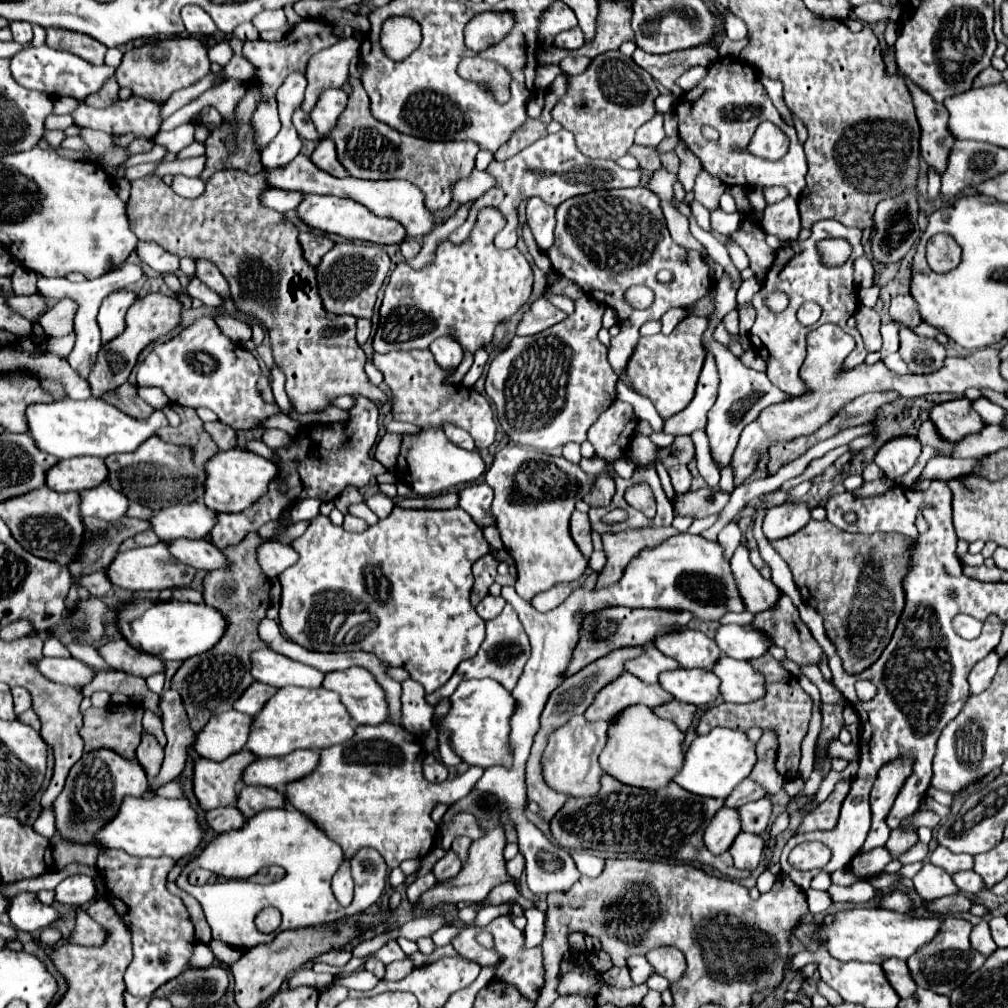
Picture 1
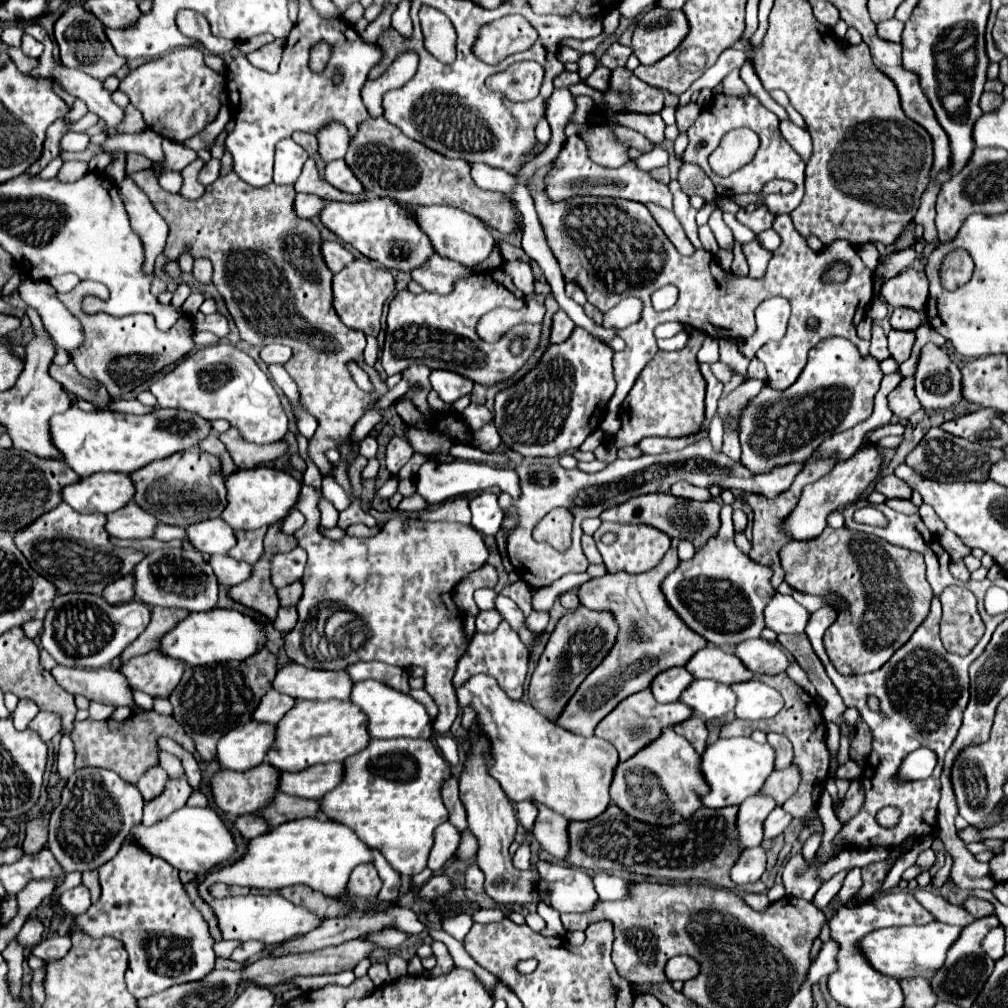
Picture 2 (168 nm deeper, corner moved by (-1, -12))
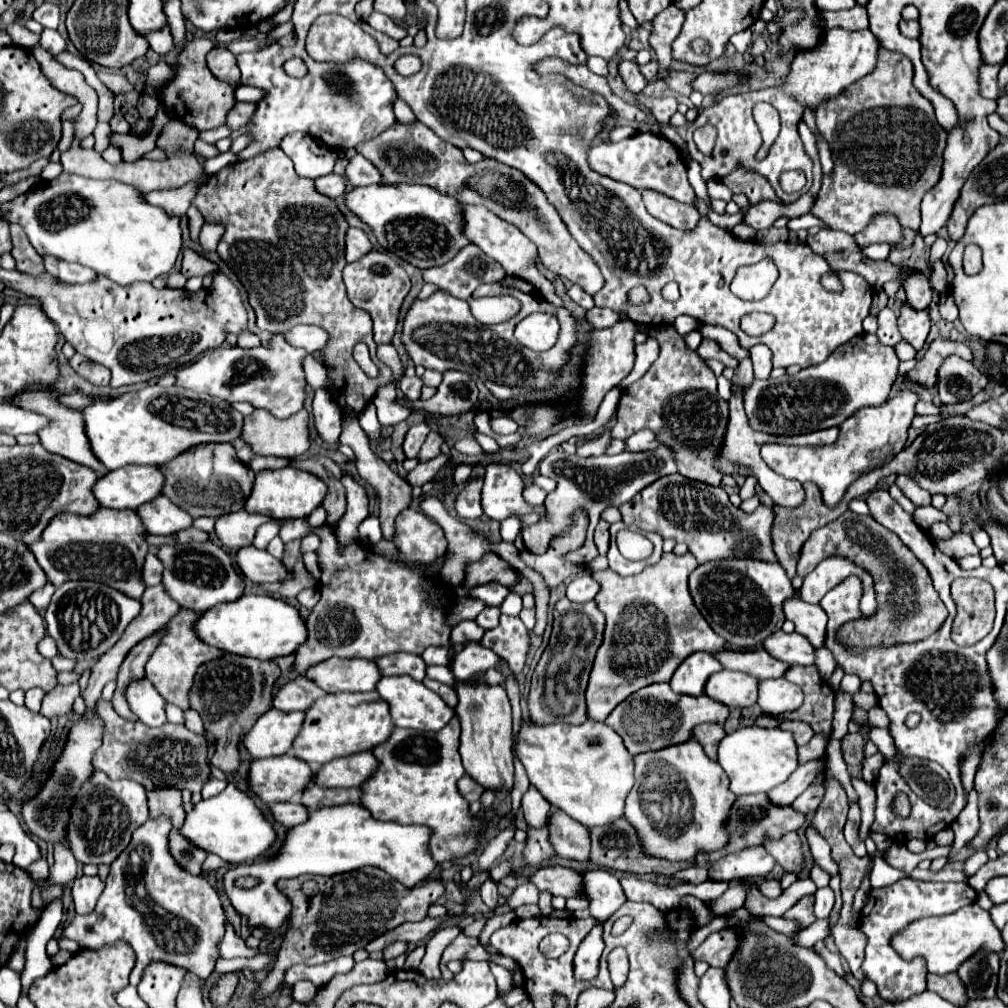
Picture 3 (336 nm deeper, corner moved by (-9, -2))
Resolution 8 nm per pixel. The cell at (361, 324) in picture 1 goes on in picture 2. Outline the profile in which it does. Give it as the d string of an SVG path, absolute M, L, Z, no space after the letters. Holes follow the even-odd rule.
M368 337L368 345L364 351L364 361L366 365L374 365L378 359L378 341L374 337Z

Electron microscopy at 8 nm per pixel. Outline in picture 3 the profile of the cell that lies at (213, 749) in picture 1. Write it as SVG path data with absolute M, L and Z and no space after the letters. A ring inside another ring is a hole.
M270 709L256 719L250 731L242 735L242 745L252 755L252 759L276 757L290 751L294 737L300 731L304 721L304 713L284 713L278 709Z

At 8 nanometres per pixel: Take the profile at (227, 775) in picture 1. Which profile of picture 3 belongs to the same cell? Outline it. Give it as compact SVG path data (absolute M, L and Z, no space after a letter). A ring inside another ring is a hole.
M278 755L268 759L256 759L250 763L248 787L264 803L292 801L312 781L312 769L294 755Z

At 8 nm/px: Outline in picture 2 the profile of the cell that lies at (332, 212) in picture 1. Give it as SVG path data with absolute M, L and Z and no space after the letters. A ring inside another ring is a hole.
M384 197L384 199L364 199L356 203L328 203L322 211L322 223L334 231L340 239L356 247L362 255L368 259L378 261L386 269L400 269L400 271L412 271L434 255L432 243L428 241L428 235L416 225L416 219L412 213L402 207L398 201Z

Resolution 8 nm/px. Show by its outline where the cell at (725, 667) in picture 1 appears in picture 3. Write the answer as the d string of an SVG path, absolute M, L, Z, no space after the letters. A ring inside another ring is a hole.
M784 677L766 679L758 683L758 705L764 713L794 711L804 701L800 687L788 683Z

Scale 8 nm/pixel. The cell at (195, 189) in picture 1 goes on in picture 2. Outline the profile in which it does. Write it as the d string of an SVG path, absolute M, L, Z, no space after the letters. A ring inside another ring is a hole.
M196 159L188 167L182 169L184 185L180 189L180 195L184 193L184 197L188 197L188 199L198 199L198 197L204 195L204 185L198 181L198 173L200 173L202 167L204 167L204 161L202 159Z

